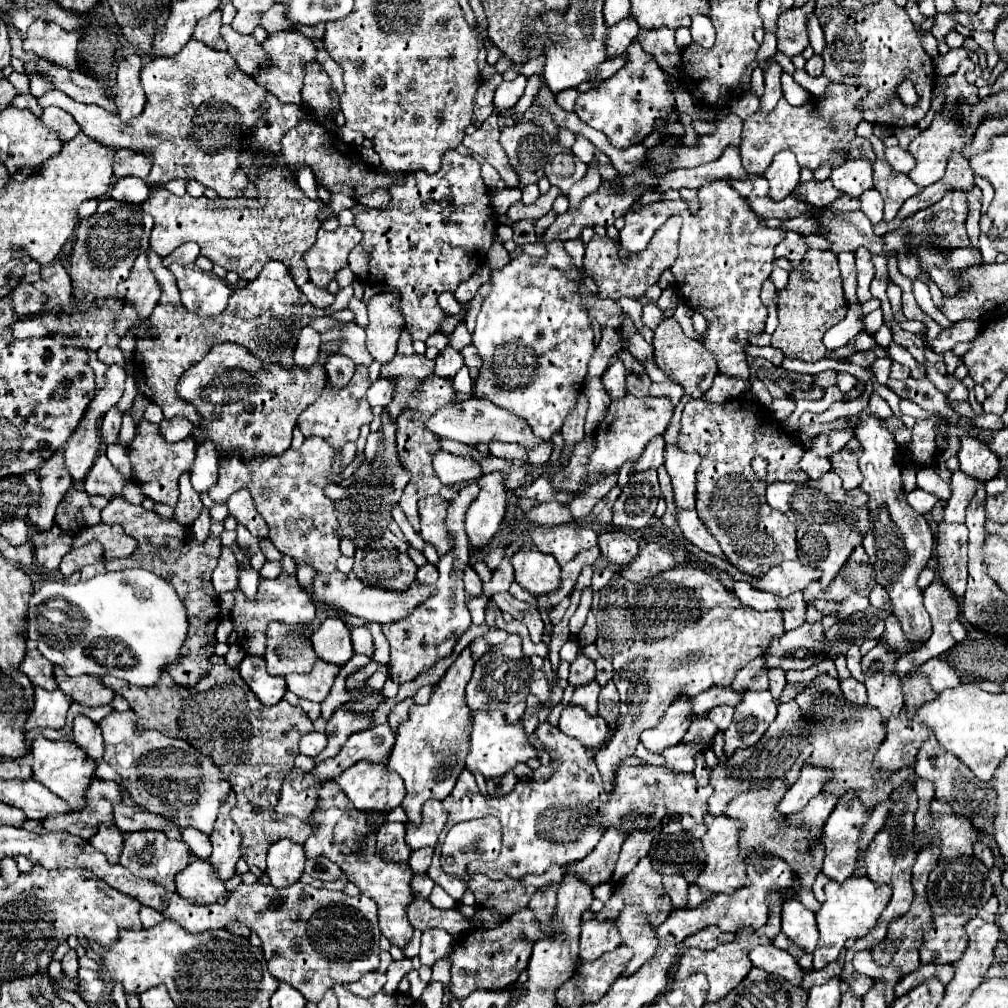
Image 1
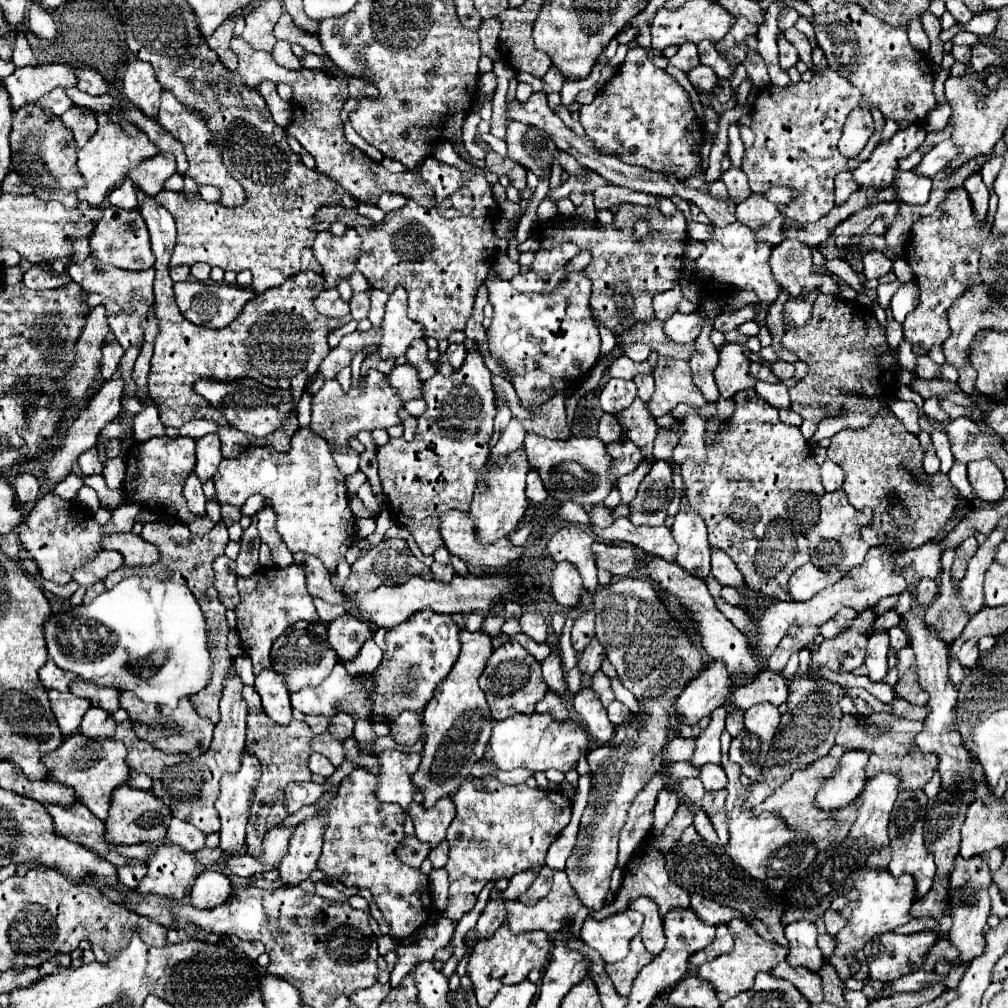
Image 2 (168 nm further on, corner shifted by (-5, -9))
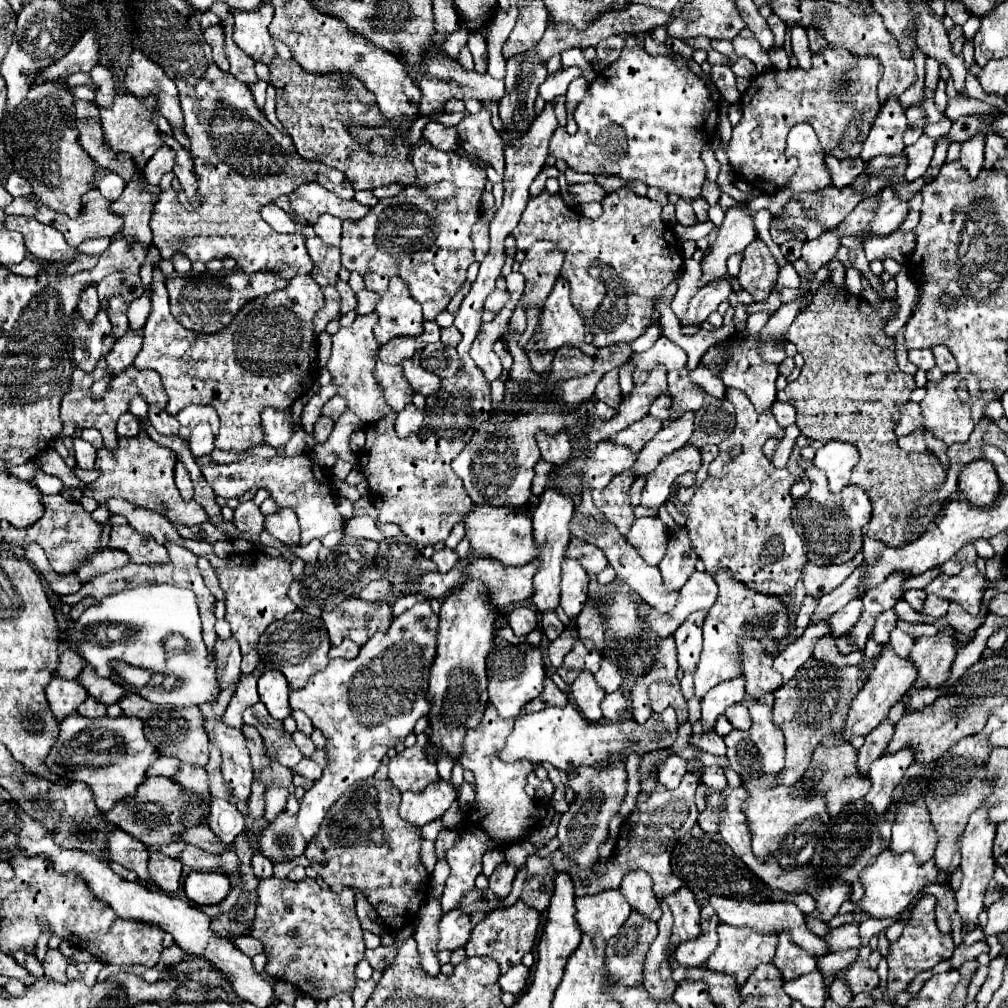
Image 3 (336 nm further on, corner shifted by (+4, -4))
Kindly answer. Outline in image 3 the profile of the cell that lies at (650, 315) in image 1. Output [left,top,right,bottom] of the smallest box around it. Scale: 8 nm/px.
[679,282,731,326]

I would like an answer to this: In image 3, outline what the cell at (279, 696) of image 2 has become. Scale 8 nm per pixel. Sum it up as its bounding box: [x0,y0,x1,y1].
[259,670,291,720]

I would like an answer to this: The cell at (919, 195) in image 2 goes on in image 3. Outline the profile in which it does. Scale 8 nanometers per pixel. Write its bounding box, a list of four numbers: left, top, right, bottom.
[905,136,935,182]

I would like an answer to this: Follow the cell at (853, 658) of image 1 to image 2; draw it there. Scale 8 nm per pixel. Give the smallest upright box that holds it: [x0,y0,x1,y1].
[864,631,890,681]

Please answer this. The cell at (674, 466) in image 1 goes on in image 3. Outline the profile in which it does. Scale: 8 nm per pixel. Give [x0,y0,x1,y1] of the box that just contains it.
[659,526,699,590]

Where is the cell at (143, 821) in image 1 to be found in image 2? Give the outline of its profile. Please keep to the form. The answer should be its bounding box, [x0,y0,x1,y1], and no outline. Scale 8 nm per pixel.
[166,819,206,853]

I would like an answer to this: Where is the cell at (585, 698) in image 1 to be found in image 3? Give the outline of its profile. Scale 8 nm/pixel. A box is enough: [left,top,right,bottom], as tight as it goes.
[595,658,623,692]

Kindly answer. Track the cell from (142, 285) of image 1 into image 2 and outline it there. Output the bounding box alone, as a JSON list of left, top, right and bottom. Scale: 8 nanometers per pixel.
[68,255,154,349]

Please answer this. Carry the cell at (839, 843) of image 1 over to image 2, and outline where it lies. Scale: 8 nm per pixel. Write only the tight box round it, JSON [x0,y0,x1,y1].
[850,773,900,849]

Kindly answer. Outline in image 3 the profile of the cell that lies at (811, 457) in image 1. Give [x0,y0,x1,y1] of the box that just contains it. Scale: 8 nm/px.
[813,440,859,492]

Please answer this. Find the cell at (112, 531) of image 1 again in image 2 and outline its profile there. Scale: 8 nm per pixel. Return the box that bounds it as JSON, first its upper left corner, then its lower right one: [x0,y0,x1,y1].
[102,533,158,567]

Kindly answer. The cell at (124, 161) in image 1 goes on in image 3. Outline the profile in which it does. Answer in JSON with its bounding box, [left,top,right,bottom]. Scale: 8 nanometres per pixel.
[143,144,175,184]

